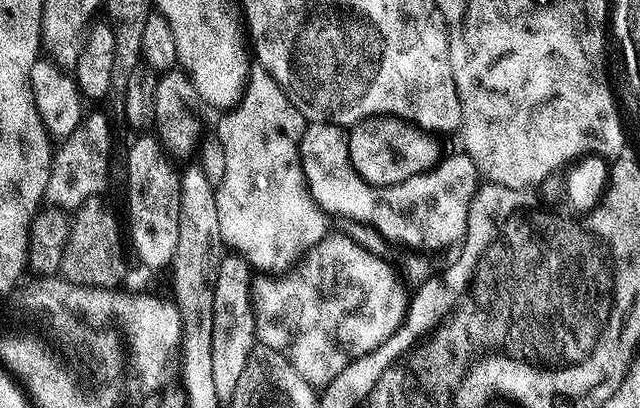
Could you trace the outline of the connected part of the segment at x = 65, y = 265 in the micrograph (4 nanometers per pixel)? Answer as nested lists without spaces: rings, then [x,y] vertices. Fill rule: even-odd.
[[[100,196],[88,197],[80,207],[72,210],[60,276],[71,283],[115,289],[125,277],[125,249],[121,246],[123,231],[117,227],[112,211],[101,200]]]

